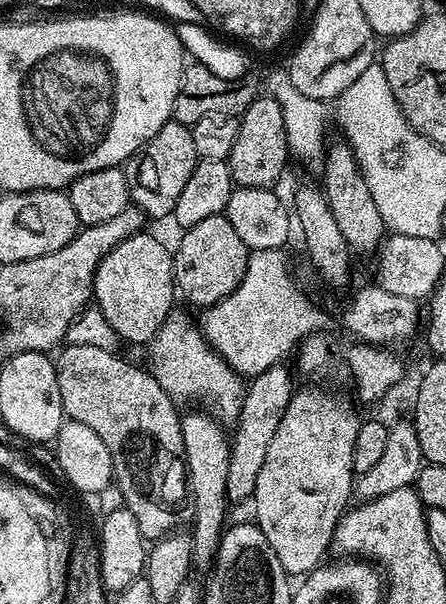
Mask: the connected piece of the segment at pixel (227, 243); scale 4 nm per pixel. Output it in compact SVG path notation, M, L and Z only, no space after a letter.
M224 214L204 218L204 222L196 222L196 226L185 229L181 235L178 249L175 247L172 252L174 283L181 299L183 296L198 310L208 309L240 286L251 249L244 246L240 234L236 234L232 222L228 222Z

